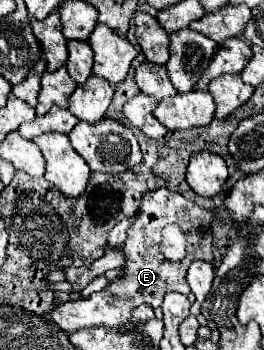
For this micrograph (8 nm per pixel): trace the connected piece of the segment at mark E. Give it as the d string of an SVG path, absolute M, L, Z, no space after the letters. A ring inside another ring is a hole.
M157 188L153 192L147 192L141 198L141 206L137 210L135 222L127 230L127 240L123 244L125 262L121 266L123 276L109 282L107 288L91 294L87 300L57 302L57 308L51 314L53 320L65 332L75 332L75 330L89 328L89 326L115 328L119 324L125 324L131 318L131 312L141 304L159 308L167 292L189 294L189 284L187 284L185 274L191 262L213 260L213 234L203 234L203 232L209 232L211 222L213 222L213 214L209 210L197 206L195 202L183 198L177 192L171 192L167 188ZM167 224L177 224L181 232L187 236L187 256L179 262L167 260L161 254L161 232Z

